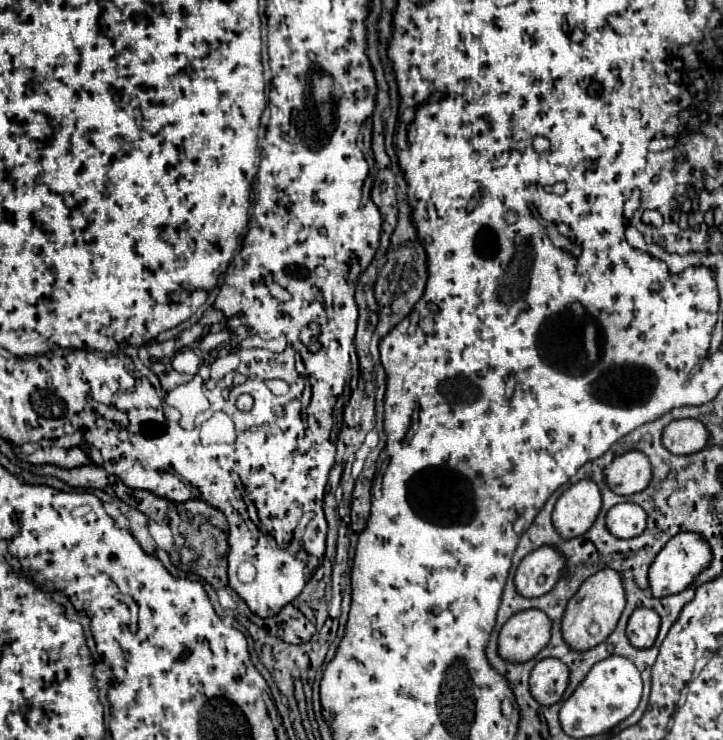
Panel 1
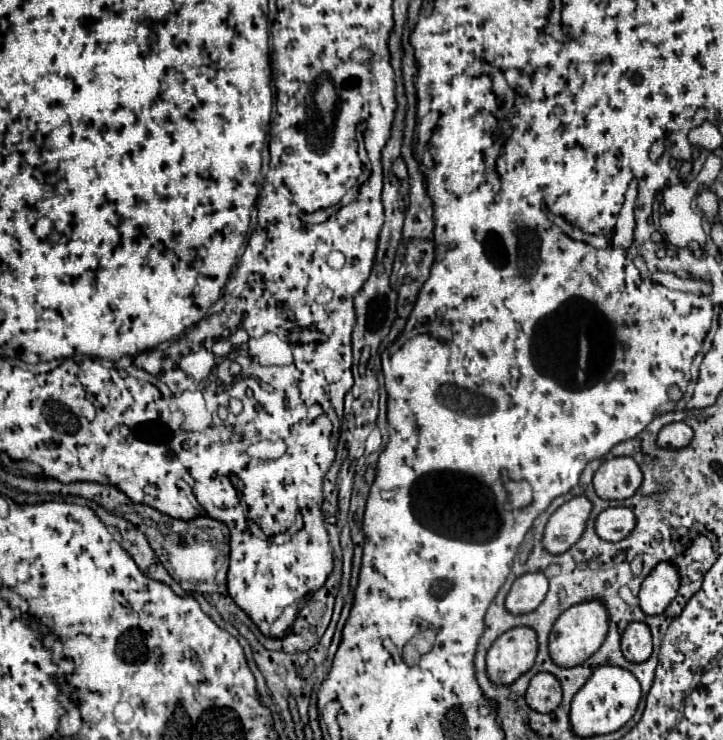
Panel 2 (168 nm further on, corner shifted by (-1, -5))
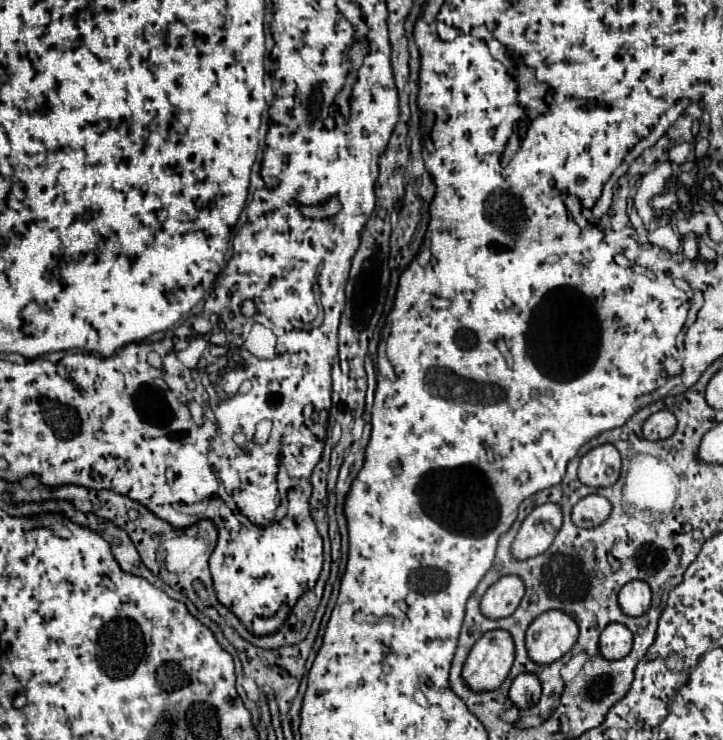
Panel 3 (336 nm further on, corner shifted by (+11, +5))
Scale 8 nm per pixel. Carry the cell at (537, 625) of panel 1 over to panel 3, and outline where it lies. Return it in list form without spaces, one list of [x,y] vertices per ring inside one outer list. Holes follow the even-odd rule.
[[[504,629],[484,633],[472,647],[462,677],[472,691],[492,691],[502,685],[514,663],[514,641]]]

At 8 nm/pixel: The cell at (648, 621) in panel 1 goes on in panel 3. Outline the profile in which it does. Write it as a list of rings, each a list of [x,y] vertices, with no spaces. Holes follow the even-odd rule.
[[[620,623],[608,625],[600,635],[600,653],[606,659],[622,659],[632,651],[634,633]]]

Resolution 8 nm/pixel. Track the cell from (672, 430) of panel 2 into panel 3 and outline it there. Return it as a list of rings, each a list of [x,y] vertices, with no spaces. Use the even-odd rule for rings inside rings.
[[[658,411],[646,419],[642,433],[650,441],[668,439],[676,431],[676,425],[678,425],[678,421],[670,411]]]

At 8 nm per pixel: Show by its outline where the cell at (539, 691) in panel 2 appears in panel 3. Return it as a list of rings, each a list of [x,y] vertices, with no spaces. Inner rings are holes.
[[[520,673],[510,685],[510,699],[518,709],[528,709],[536,705],[540,695],[542,695],[542,685],[534,673]]]

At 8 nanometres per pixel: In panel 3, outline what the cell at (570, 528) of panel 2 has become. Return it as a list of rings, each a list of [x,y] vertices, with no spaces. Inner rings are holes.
[[[544,503],[532,509],[532,513],[524,519],[514,543],[512,543],[512,555],[516,559],[530,559],[540,553],[544,553],[556,533],[562,525],[562,513],[560,505]]]

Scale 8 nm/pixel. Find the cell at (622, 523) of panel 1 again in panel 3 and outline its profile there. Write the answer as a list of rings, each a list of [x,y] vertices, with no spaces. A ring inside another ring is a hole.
[[[588,495],[588,497],[580,499],[574,505],[572,521],[578,527],[594,529],[594,527],[602,525],[608,519],[610,511],[612,511],[612,503],[606,497],[602,497],[602,495]]]

